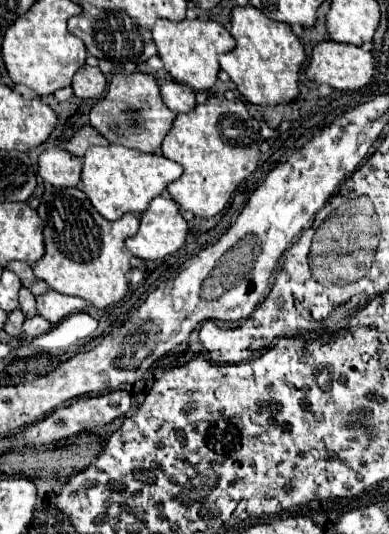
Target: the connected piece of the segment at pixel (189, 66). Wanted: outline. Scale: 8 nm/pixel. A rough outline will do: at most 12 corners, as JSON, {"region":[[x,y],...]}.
{"region":[[160,19],[152,37],[166,71],[194,91],[218,79],[236,47],[214,21]]}

